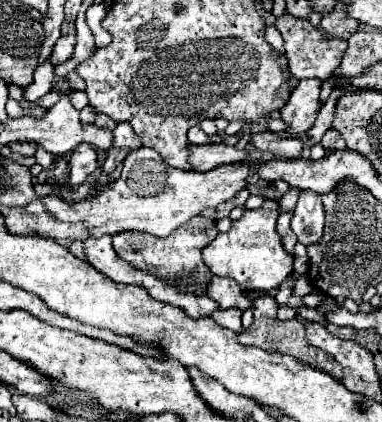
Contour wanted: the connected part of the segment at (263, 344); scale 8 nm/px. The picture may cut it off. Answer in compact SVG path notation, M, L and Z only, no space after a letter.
M262 296L262 298L254 300L252 306L254 306L254 322L252 322L252 326L248 330L244 330L242 334L238 334L238 342L240 344L244 344L244 346L246 344L248 346L256 346L256 348L262 348L262 350L280 350L280 352L288 350L288 354L294 360L304 362L304 364L308 364L312 368L318 368L318 370L330 374L332 378L336 378L338 382L342 380L342 366L328 352L322 352L320 348L308 344L308 340L306 340L306 328L304 328L304 324L300 320L296 320L296 318L288 320L288 322L278 320L278 316L276 316L276 300L274 298Z

